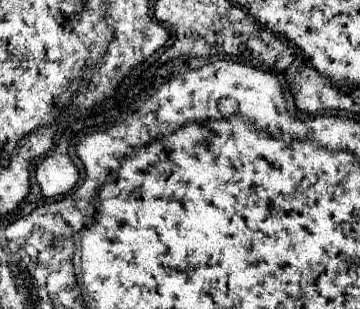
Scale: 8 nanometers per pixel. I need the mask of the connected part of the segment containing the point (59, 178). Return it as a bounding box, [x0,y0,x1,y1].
[35,139,79,197]

